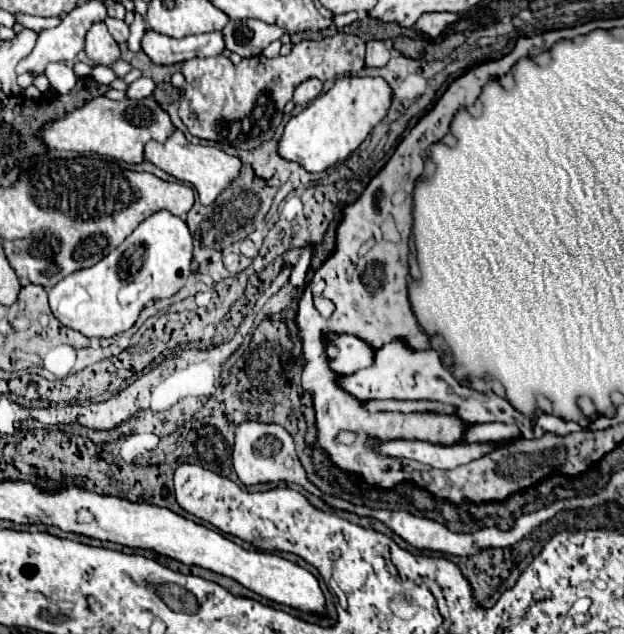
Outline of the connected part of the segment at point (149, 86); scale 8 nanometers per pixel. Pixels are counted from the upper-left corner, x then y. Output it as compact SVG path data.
M138 78L136 82L130 84L126 96L128 96L128 98L136 98L136 100L140 100L140 98L152 96L154 88L156 88L156 84L154 84L152 80L148 80L148 78Z

